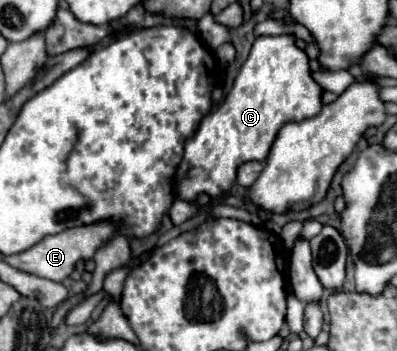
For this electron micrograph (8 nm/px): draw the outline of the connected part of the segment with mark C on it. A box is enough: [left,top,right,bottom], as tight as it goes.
[176,35,324,201]

